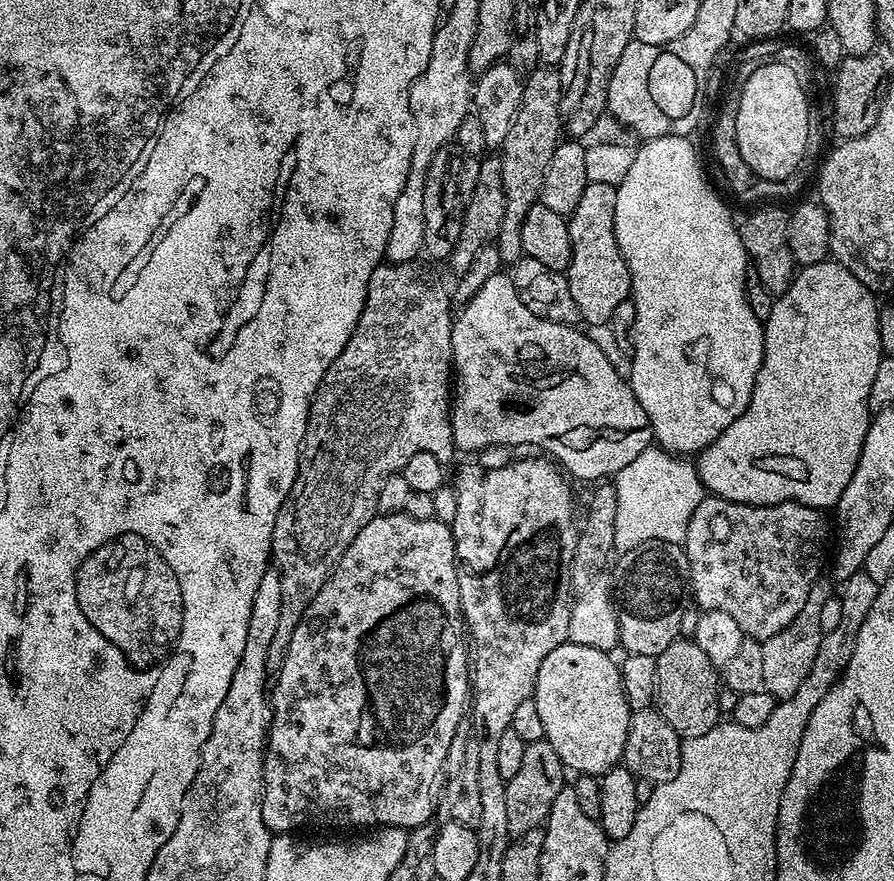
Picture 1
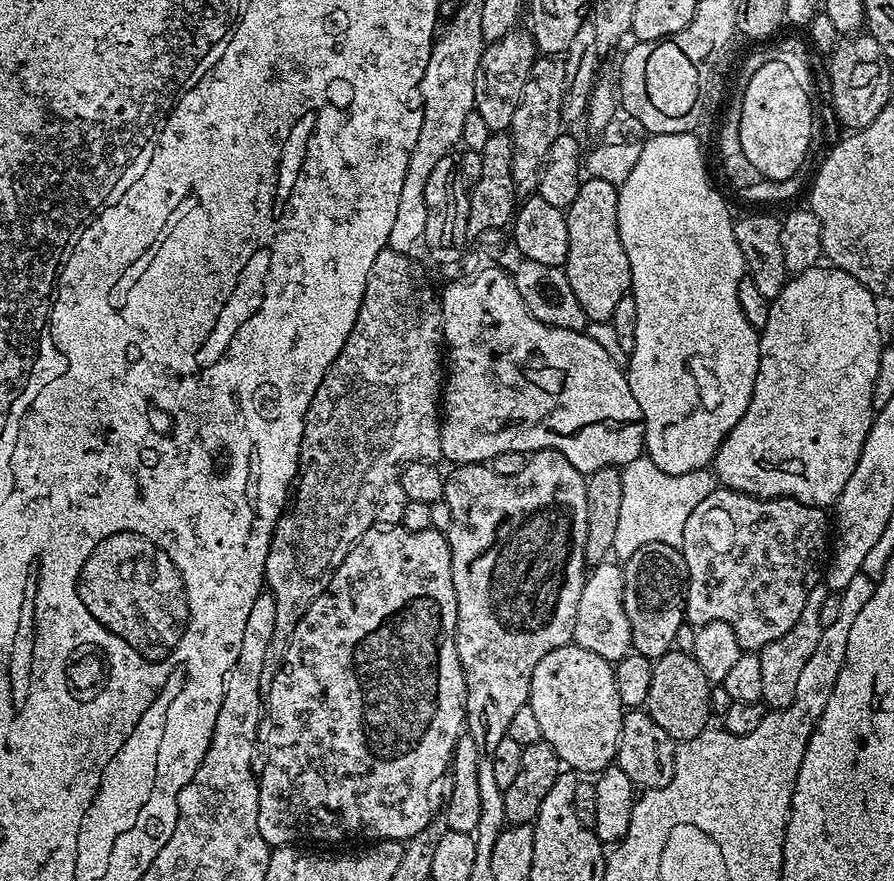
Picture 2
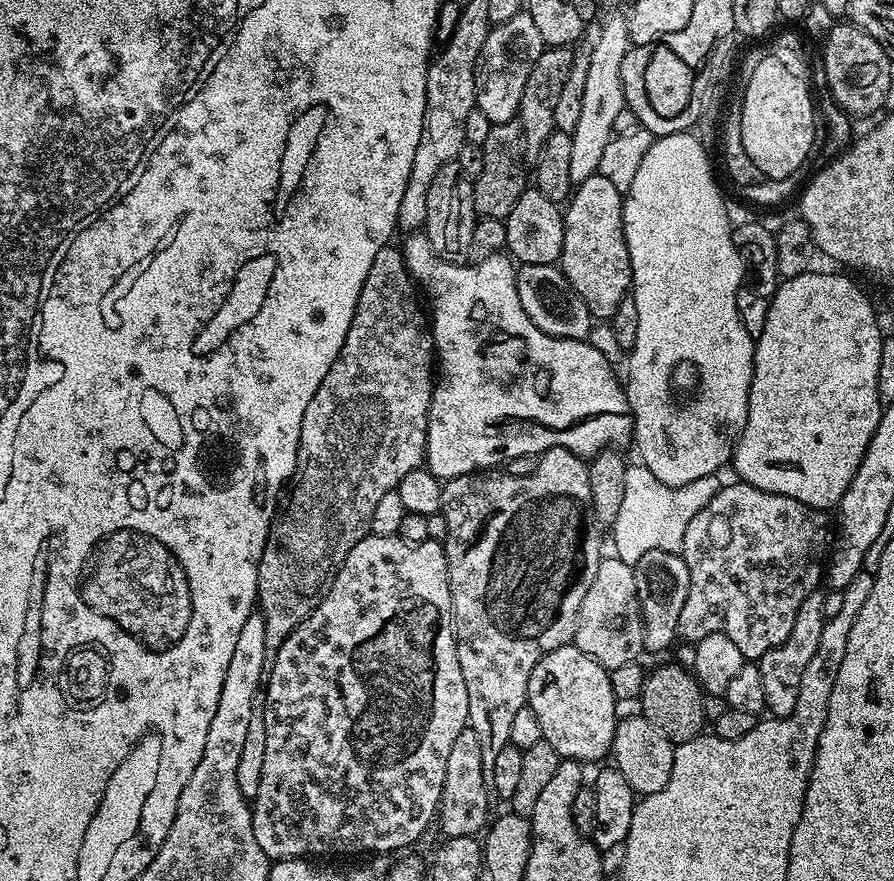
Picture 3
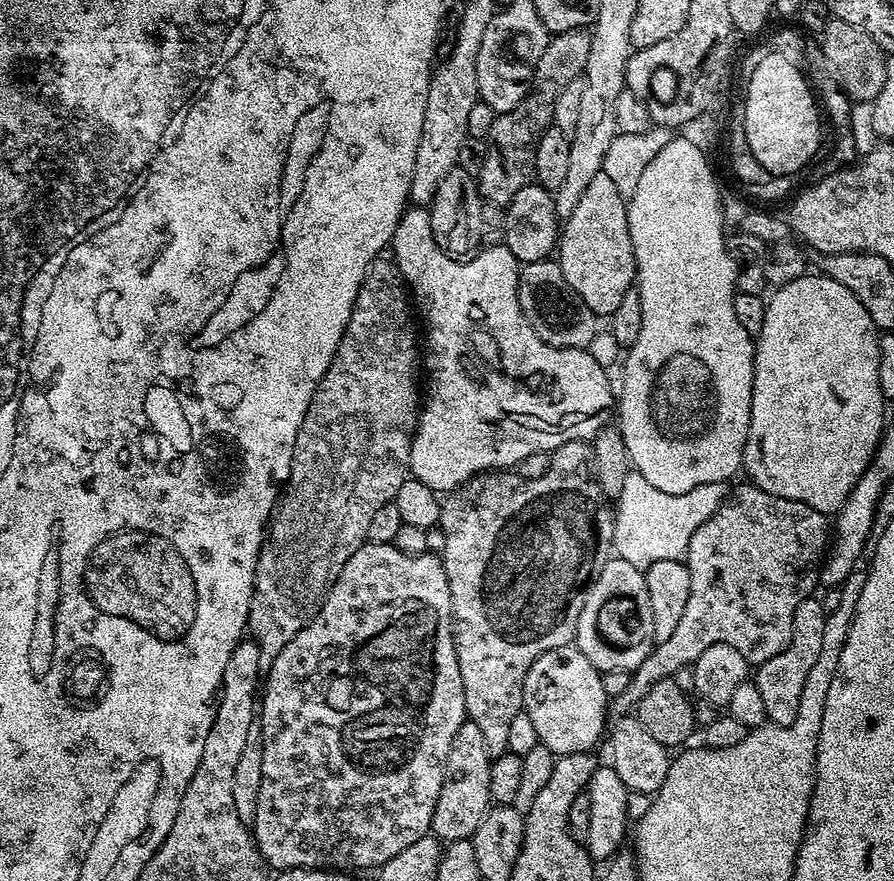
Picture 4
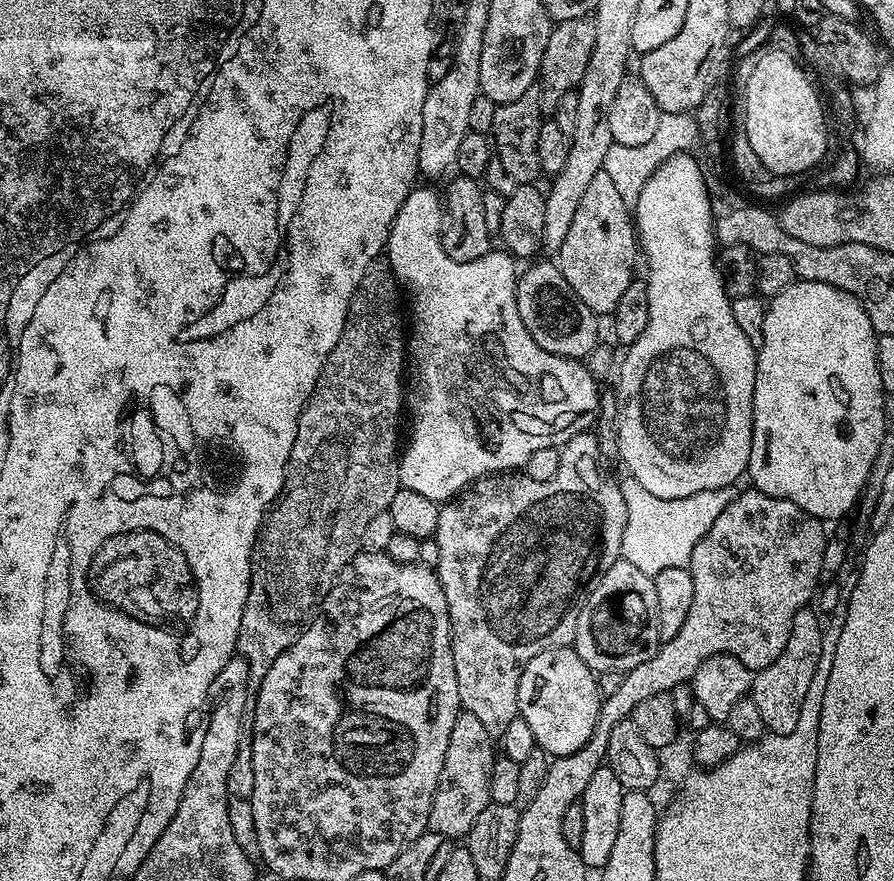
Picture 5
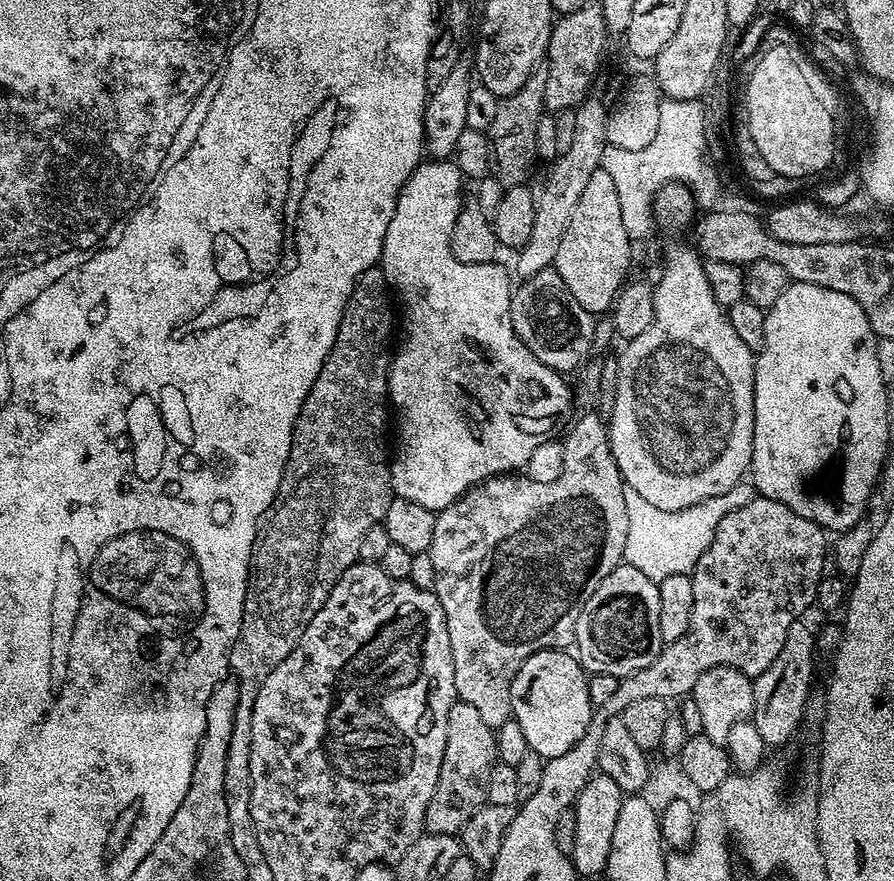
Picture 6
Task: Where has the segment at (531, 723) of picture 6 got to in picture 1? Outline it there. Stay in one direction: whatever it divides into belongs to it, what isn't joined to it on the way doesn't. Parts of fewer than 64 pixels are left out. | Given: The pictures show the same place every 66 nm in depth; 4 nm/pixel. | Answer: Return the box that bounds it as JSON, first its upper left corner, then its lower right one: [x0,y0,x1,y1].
[534,642,632,777]

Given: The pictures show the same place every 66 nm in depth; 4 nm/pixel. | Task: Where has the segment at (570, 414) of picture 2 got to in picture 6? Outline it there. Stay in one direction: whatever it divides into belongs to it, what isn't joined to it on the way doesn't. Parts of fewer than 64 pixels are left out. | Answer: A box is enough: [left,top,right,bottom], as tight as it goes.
[378,158,572,512]

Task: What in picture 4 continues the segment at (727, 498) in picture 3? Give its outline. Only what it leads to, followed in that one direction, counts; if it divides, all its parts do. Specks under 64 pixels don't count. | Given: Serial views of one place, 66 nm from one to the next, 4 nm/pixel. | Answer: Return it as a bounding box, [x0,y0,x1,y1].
[608,482,830,718]

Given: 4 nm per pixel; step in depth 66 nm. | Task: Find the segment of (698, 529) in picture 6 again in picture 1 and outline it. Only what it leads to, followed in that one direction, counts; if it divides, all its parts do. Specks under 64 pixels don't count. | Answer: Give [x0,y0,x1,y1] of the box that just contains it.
[614,446,706,550]

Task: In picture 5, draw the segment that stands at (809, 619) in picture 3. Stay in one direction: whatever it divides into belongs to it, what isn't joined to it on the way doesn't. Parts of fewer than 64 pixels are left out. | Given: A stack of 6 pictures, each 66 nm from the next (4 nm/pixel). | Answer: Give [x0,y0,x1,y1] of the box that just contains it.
[750,607,825,736]

